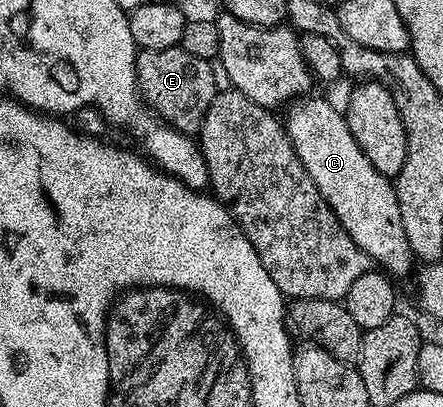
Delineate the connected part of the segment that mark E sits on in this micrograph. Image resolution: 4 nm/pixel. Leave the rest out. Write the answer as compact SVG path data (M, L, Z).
M181 46L139 51L136 78L142 103L165 124L187 134L196 134L202 129L204 114L208 114L208 106L212 106L212 98L219 91L210 61L188 54Z

